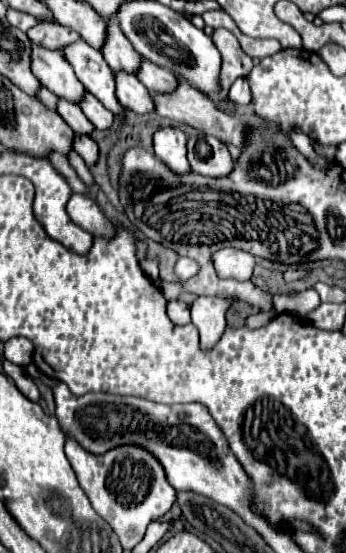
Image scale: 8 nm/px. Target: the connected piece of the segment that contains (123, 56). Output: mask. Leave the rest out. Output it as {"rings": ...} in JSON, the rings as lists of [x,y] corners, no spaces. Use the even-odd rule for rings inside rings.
{"rings":[[[115,17],[107,21],[107,37],[105,47],[101,47],[101,53],[105,55],[105,61],[113,71],[137,73],[137,67],[141,63],[141,55],[133,51],[133,45],[129,43],[129,39],[125,39]]]}

